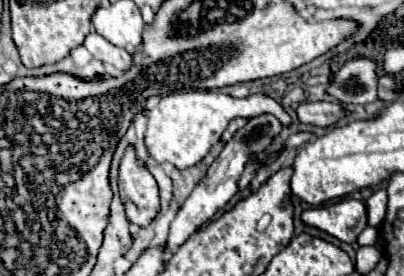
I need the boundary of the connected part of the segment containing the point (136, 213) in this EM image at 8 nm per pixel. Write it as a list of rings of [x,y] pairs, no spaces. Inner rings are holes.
[[[128,146],[124,158],[120,160],[118,190],[126,218],[136,226],[148,226],[160,210],[158,186],[152,174],[140,166],[132,146]]]

